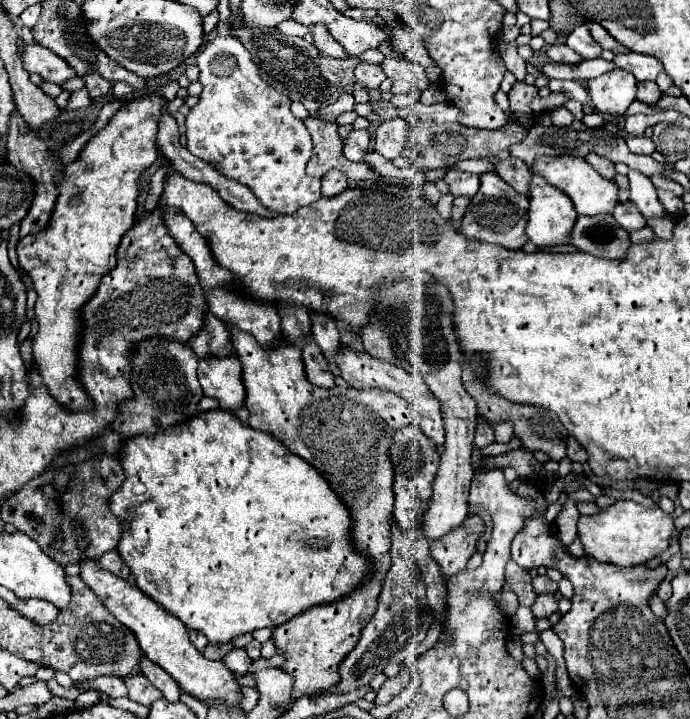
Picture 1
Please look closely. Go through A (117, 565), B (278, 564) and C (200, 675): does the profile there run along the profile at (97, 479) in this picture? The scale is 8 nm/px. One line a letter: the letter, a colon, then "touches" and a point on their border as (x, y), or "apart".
A: touches (106, 551)
B: touches (112, 495)
C: touches (87, 557)

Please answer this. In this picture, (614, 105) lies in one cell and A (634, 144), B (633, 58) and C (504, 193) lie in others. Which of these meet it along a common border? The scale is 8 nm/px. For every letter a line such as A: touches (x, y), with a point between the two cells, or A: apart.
A: apart
B: touches (628, 71)
C: apart

